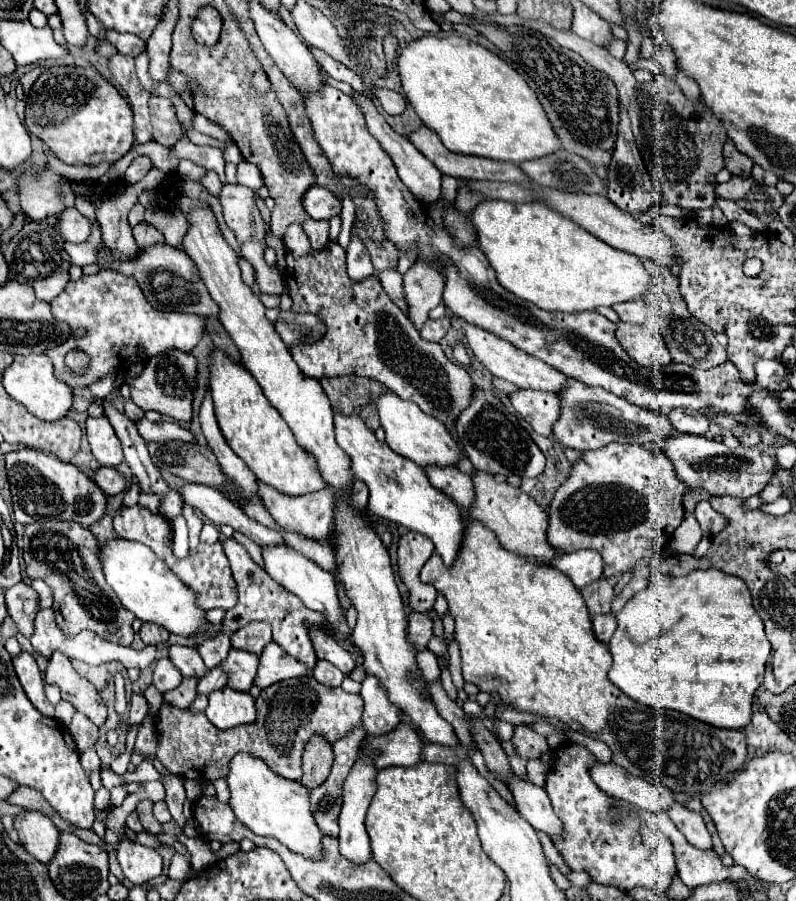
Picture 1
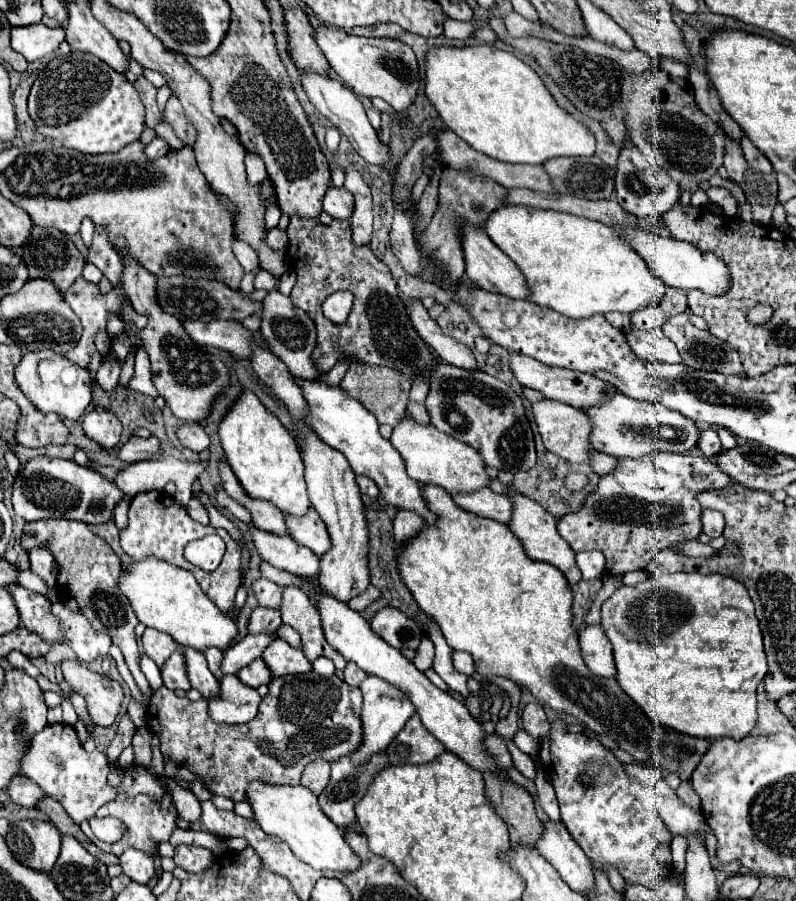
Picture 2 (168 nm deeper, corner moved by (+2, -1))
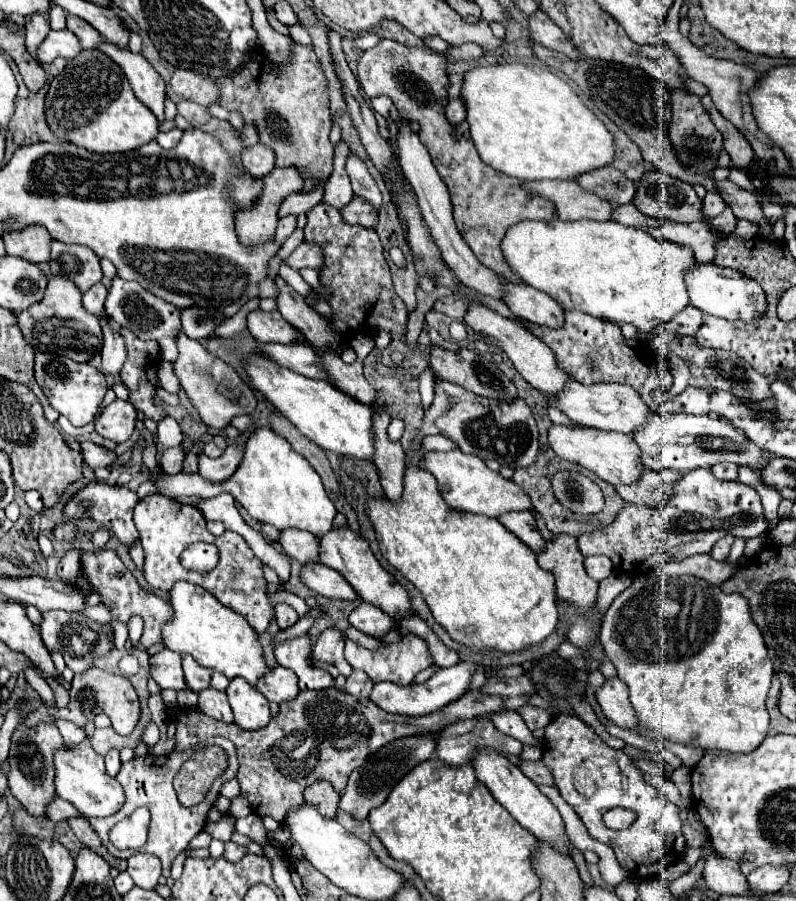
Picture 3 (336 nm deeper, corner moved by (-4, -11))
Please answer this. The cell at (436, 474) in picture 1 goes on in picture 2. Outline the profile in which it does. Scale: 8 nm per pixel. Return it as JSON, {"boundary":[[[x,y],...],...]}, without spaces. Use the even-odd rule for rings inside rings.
{"boundary":[[[481,489],[479,493],[465,493],[463,497],[453,497],[465,511],[481,517],[495,519],[499,523],[509,523],[513,513],[513,503],[507,495],[497,495],[491,489]]]}

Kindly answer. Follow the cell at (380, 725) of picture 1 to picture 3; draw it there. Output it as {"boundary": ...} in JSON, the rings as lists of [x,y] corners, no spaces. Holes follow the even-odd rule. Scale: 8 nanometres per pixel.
{"boundary":[[[459,661],[453,667],[439,669],[425,683],[411,683],[407,687],[401,687],[401,685],[395,685],[395,683],[375,683],[369,699],[379,709],[383,709],[385,713],[397,713],[397,715],[405,715],[405,717],[423,717],[423,715],[429,715],[429,713],[435,713],[435,711],[443,709],[451,701],[457,701],[467,691],[467,685],[471,681],[471,675],[473,675],[475,667],[477,667],[475,663]]]}

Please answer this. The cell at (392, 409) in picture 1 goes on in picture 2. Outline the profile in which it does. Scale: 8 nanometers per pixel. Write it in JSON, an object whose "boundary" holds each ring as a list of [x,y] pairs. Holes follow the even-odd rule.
{"boundary":[[[405,415],[399,425],[393,429],[393,435],[391,435],[391,443],[393,447],[403,455],[403,461],[405,461],[405,467],[407,467],[407,475],[419,483],[431,483],[431,485],[439,485],[443,487],[449,495],[455,495],[455,493],[473,493],[473,491],[479,491],[483,487],[487,487],[491,483],[491,477],[487,475],[485,471],[485,463],[483,463],[483,457],[479,455],[479,451],[475,451],[471,445],[465,445],[441,431],[437,431],[433,425],[417,425],[409,415]]]}

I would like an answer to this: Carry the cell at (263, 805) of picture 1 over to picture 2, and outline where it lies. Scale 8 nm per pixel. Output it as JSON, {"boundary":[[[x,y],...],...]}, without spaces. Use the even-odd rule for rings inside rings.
{"boundary":[[[251,783],[249,785],[249,803],[255,811],[255,821],[261,825],[265,833],[271,833],[291,847],[291,851],[311,865],[313,869],[321,871],[357,871],[361,867],[361,859],[345,841],[345,831],[337,827],[319,807],[317,795],[313,795],[303,785],[263,785]]]}

